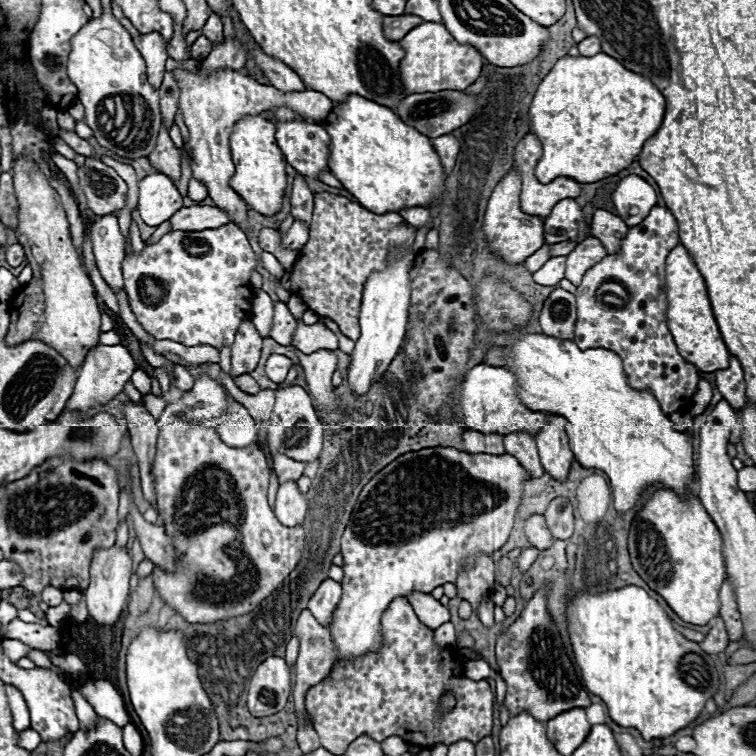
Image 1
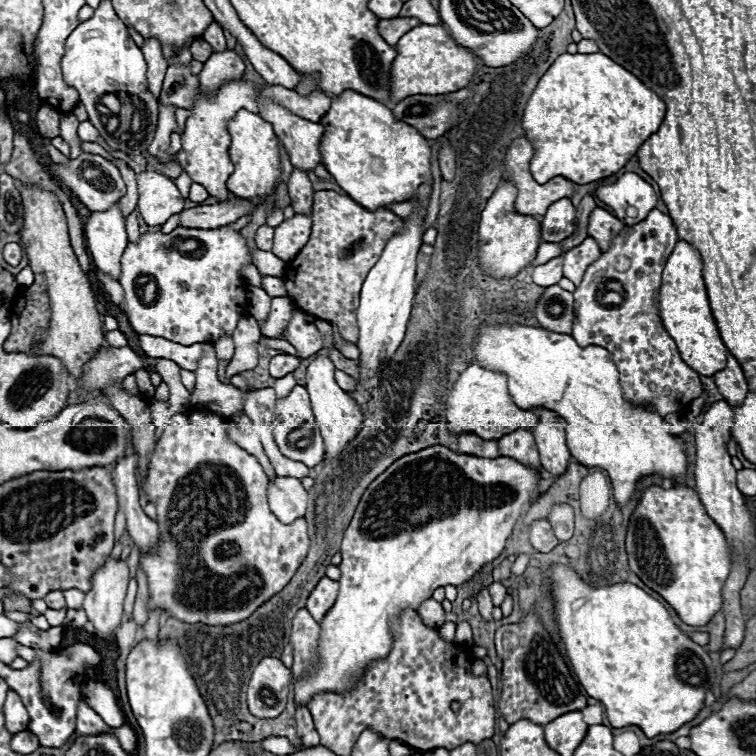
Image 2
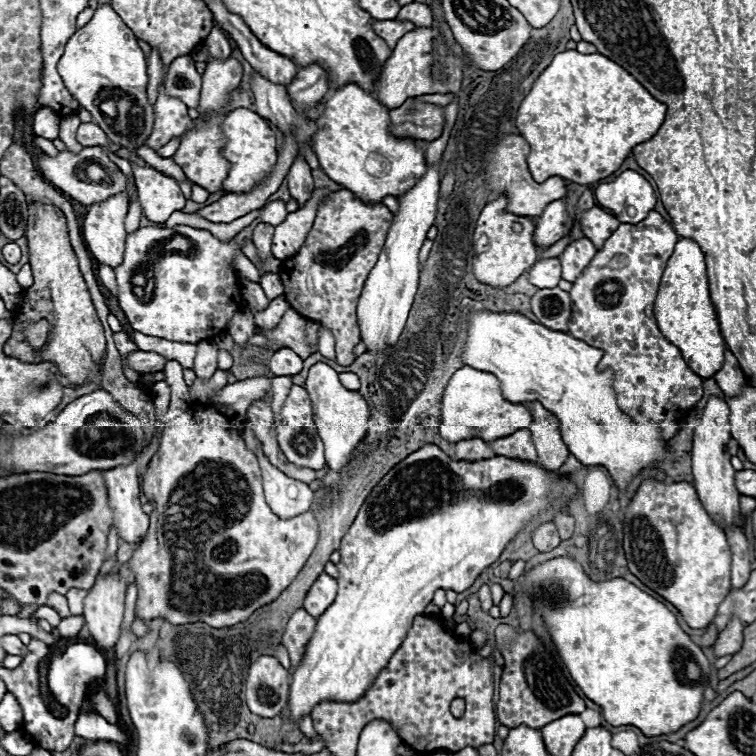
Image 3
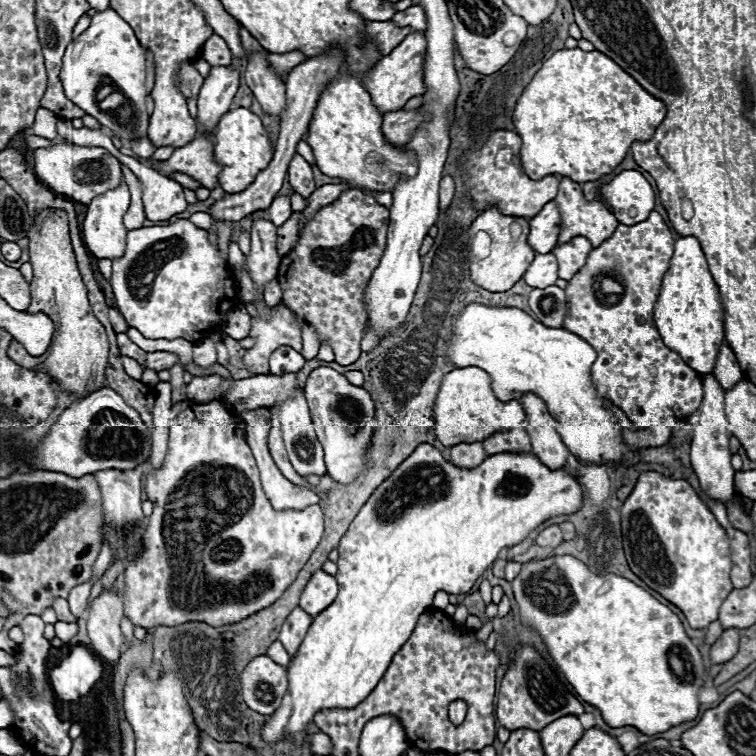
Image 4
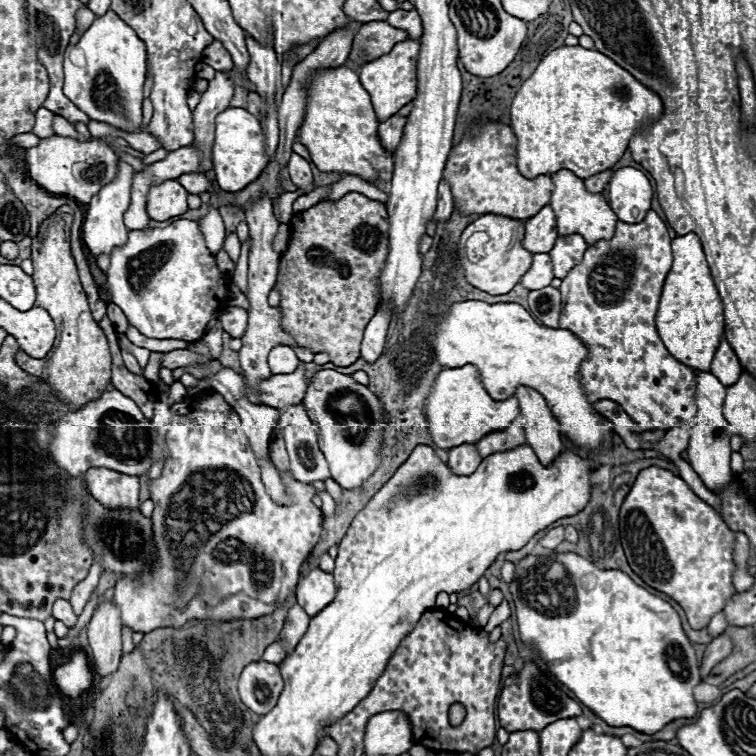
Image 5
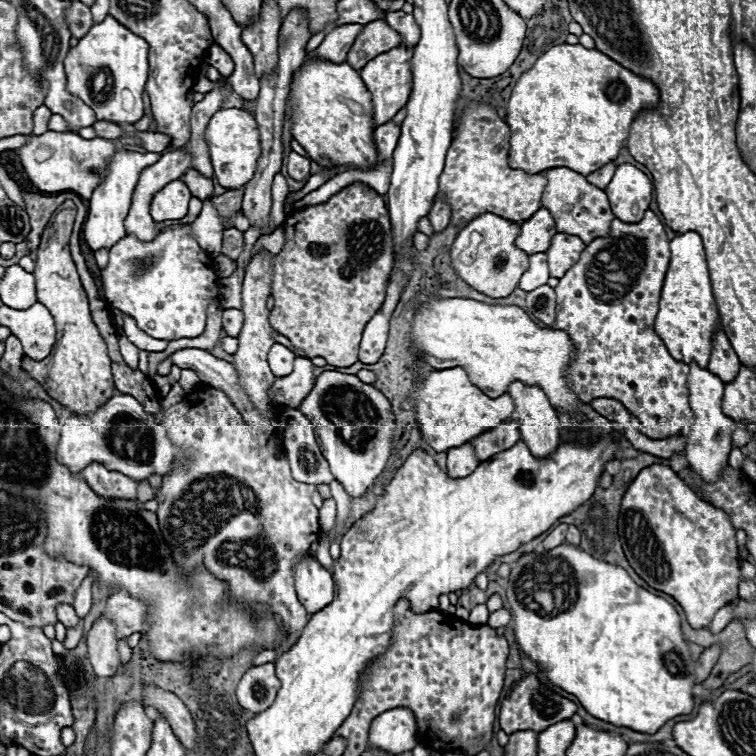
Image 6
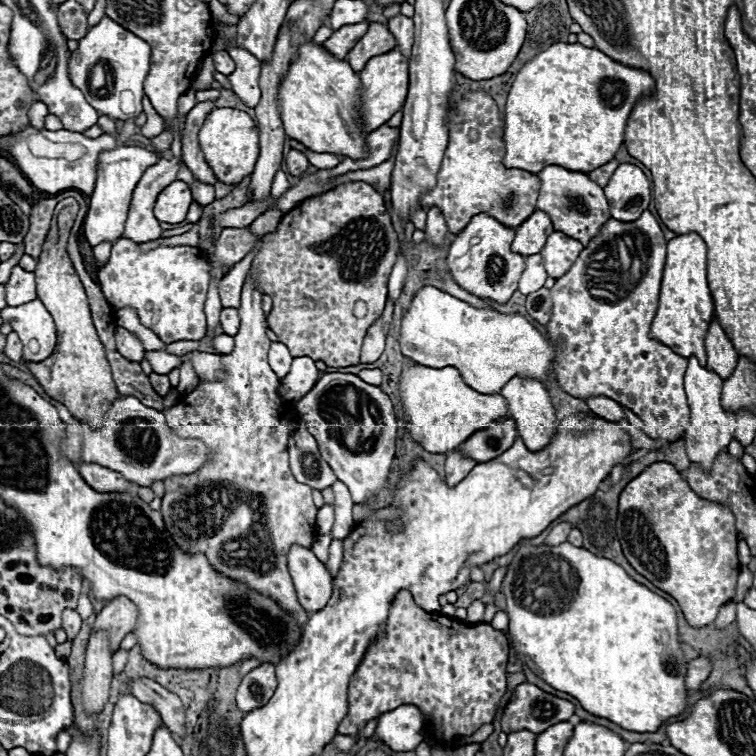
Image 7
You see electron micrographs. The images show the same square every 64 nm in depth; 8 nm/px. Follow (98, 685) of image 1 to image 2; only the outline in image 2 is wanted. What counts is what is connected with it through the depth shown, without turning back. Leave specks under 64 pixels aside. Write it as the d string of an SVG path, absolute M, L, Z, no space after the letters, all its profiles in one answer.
M86 682L84 690L82 690L82 696L86 700L86 704L98 712L102 716L102 720L108 724L108 726L122 726L124 724L124 714L118 706L118 700L114 696L114 692L102 684L102 682Z

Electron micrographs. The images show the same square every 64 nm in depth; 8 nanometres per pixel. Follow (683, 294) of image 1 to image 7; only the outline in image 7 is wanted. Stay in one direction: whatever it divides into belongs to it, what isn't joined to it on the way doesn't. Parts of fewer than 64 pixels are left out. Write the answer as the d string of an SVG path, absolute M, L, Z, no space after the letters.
M698 234L676 236L668 242L668 256L660 288L660 304L652 320L650 336L684 358L688 358L688 354L696 354L700 362L706 362L704 334L708 330L708 322L712 320L712 316L714 300L706 280L706 244Z

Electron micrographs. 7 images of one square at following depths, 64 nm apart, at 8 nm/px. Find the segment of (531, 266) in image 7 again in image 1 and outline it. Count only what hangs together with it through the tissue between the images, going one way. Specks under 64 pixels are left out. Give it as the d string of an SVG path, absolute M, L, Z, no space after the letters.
M564 256L550 258L540 270L534 272L534 282L542 286L556 286L564 278Z

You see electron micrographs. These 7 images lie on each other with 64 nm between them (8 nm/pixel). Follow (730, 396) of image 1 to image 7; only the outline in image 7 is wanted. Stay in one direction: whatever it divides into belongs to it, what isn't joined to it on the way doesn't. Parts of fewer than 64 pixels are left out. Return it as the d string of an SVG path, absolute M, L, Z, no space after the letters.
M712 318L710 322L704 346L708 354L708 366L712 366L712 370L716 370L720 378L728 378L728 374L732 374L732 370L736 368L738 352L716 318Z

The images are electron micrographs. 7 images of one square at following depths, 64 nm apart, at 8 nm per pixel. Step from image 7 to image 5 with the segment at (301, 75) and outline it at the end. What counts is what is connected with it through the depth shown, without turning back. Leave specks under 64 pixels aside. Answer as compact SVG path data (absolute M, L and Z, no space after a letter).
M320 68L310 76L306 90L306 112L298 128L298 142L304 144L312 156L312 162L322 172L356 174L368 182L382 178L386 184L392 178L394 154L388 154L378 140L378 118L374 114L370 94L360 84L358 72L340 68Z

